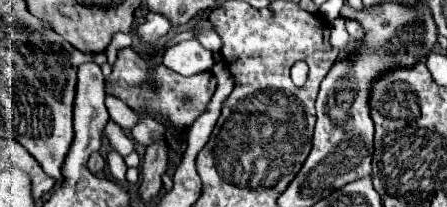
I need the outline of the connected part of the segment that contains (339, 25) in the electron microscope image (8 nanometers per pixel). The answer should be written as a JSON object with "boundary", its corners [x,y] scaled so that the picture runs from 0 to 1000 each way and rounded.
{"boundary":[[[754,77],[754,87],[736,116],[736,135],[740,135],[740,213],[763,242],[763,232],[781,203],[781,155],[776,155],[776,135],[772,135],[772,87],[767,87],[767,77]]]}

